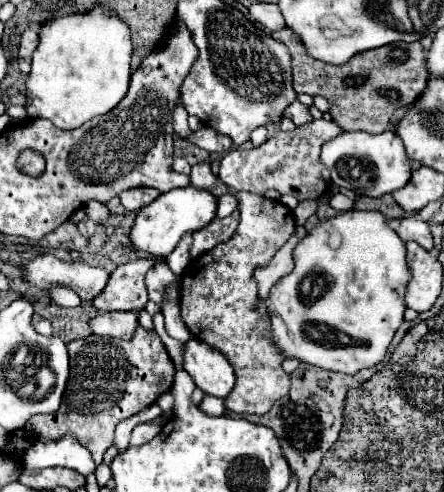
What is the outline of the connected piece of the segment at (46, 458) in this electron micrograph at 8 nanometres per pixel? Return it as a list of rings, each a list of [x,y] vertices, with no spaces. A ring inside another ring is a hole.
[[[67,434],[55,442],[33,442],[31,448],[23,454],[23,464],[27,470],[41,470],[51,466],[65,466],[77,470],[83,476],[95,472],[95,464],[91,452],[75,440],[75,436]]]

